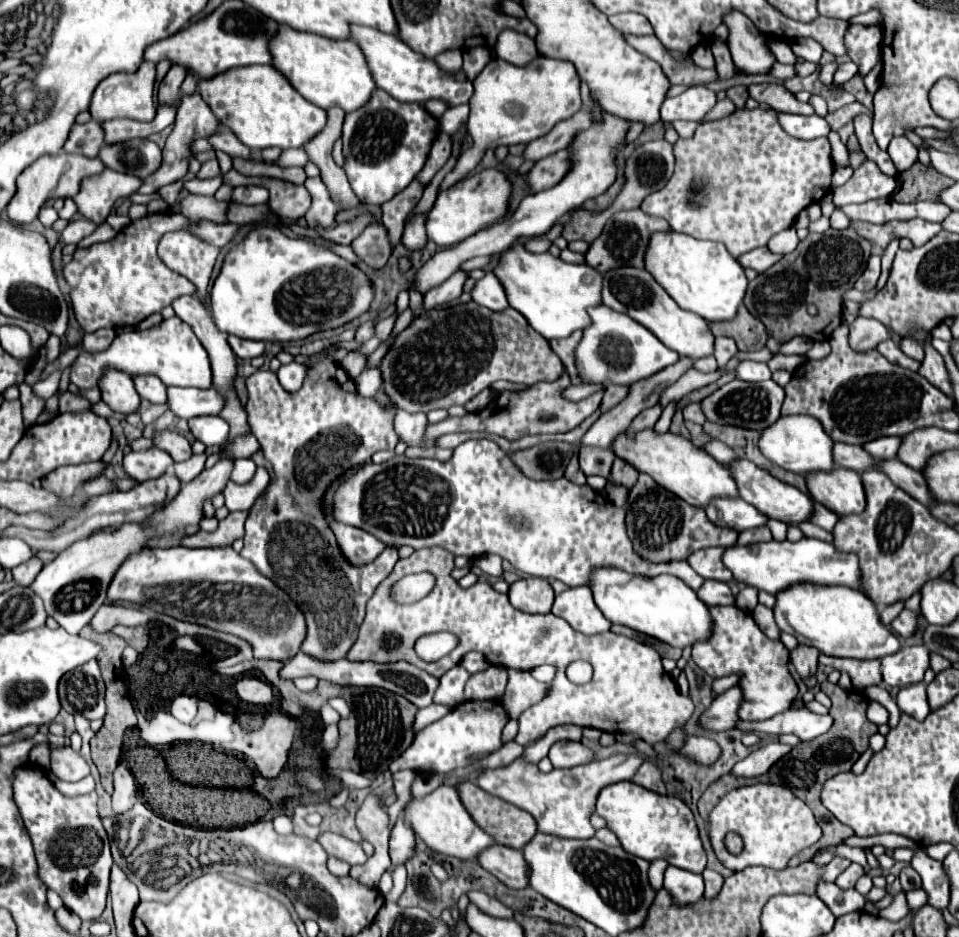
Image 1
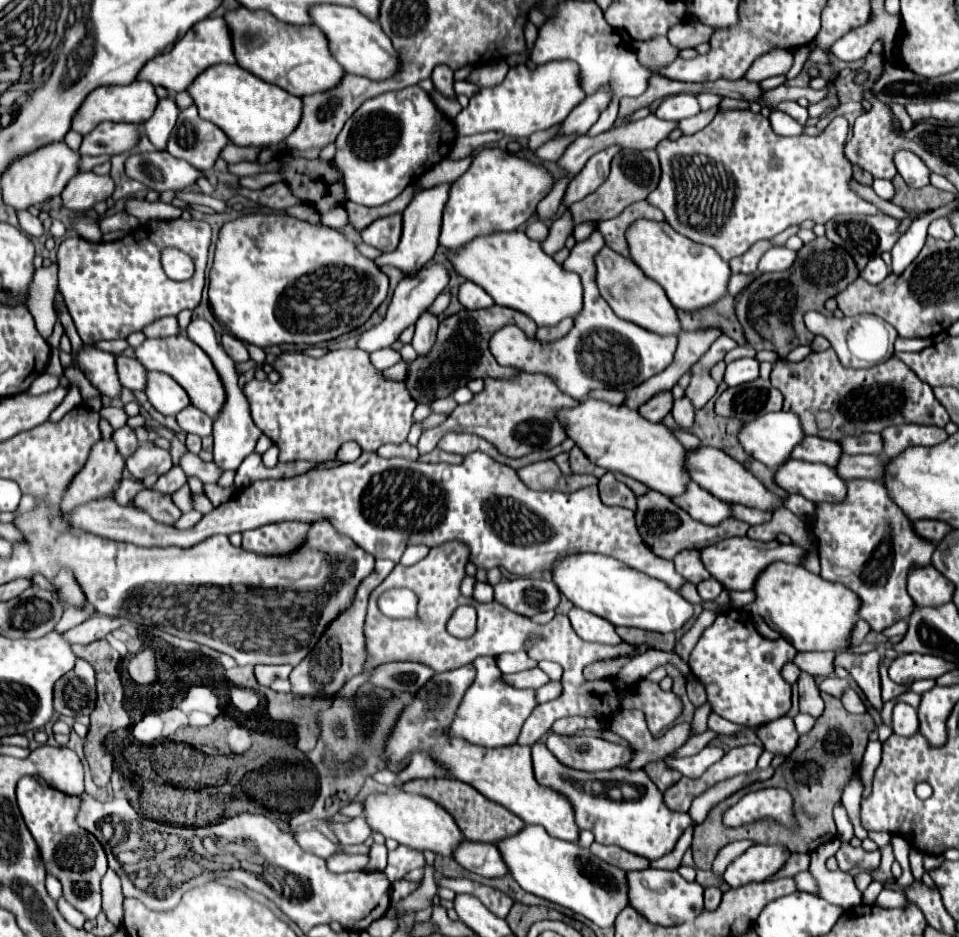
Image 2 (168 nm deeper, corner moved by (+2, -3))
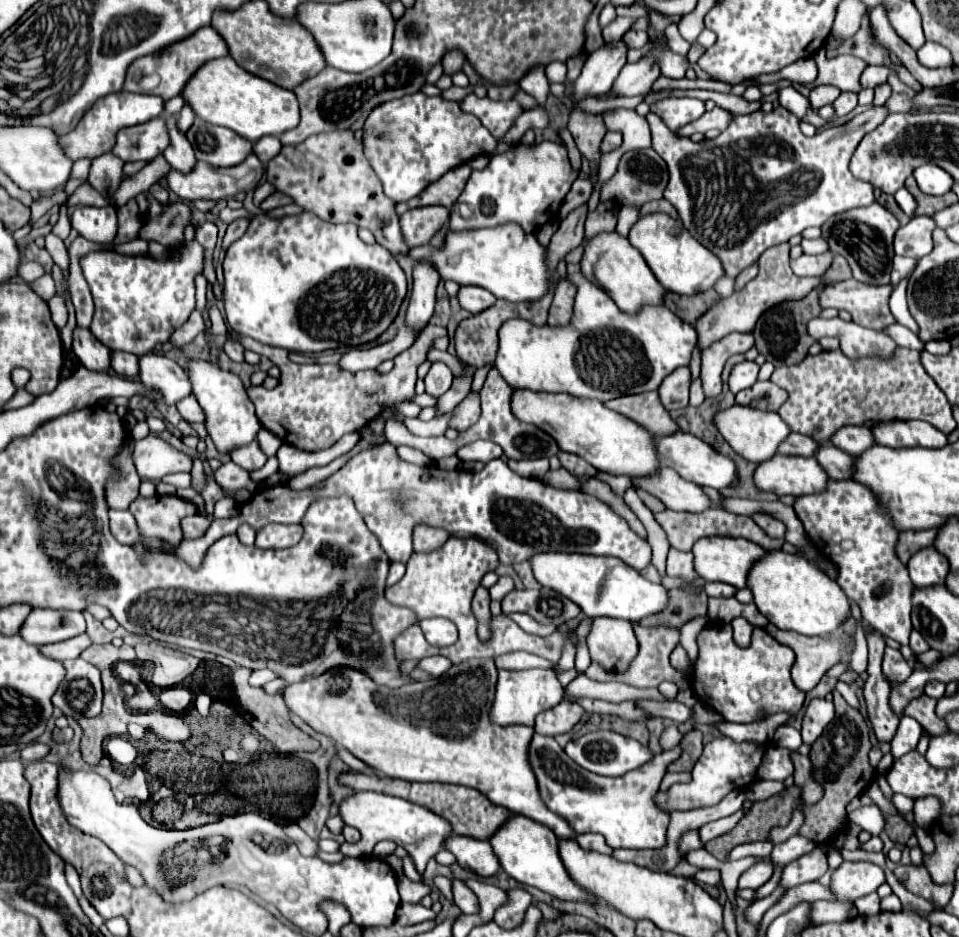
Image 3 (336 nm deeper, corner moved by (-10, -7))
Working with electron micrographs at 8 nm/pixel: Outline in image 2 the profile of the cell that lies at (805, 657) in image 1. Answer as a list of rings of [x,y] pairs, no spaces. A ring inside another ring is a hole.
[[[802,673],[798,679],[798,691],[800,691],[800,701],[798,701],[800,713],[808,713],[810,717],[818,719],[824,711],[824,701],[814,683],[814,677],[808,673]]]

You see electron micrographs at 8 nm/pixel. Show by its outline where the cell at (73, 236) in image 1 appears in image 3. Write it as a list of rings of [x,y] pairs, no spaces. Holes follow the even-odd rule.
[[[184,203],[166,205],[166,211],[158,219],[144,223],[138,235],[140,239],[154,239],[170,249],[184,239],[182,231],[190,223],[190,215],[192,211]]]

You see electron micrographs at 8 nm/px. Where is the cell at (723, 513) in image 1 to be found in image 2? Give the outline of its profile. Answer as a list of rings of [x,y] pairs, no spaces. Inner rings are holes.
[[[692,481],[686,485],[686,491],[682,495],[678,495],[678,497],[672,497],[672,501],[678,507],[682,507],[692,519],[702,521],[706,525],[716,525],[722,519],[730,517],[728,503],[720,501],[718,497],[704,491],[702,487],[698,487]]]

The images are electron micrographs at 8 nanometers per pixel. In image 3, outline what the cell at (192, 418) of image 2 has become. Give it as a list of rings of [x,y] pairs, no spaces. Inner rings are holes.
[[[190,395],[190,397],[182,399],[176,407],[178,407],[180,415],[184,417],[184,421],[204,425],[204,411],[202,411],[202,407],[198,405],[198,401],[196,401],[196,397],[194,397],[194,395]]]

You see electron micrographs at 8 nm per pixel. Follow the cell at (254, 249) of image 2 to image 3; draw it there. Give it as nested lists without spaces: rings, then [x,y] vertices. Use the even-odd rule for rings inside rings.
[[[260,213],[256,217],[252,217],[246,233],[242,235],[242,239],[234,241],[224,257],[224,307],[226,307],[226,319],[228,325],[240,333],[240,335],[248,335],[264,345],[272,345],[272,347],[284,347],[288,351],[300,351],[300,353],[318,353],[318,351],[326,351],[326,349],[336,349],[336,347],[354,347],[354,345],[362,345],[368,341],[374,341],[378,335],[382,335],[388,325],[394,321],[394,317],[398,315],[400,303],[406,297],[406,275],[400,269],[400,265],[396,263],[396,259],[392,257],[392,253],[384,247],[380,247],[378,243],[374,245],[366,245],[364,241],[360,241],[358,233],[356,233],[356,225],[352,223],[344,223],[344,225],[334,225],[334,223],[326,223],[322,221],[318,215],[314,213],[302,213],[302,215],[292,215],[292,217],[282,217],[282,219],[272,219],[266,213]]]

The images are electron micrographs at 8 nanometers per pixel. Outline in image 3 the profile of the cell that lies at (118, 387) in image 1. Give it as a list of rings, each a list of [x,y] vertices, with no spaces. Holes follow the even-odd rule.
[[[74,329],[74,343],[72,343],[72,351],[76,353],[78,361],[90,369],[90,371],[100,371],[100,373],[108,373],[110,371],[110,363],[112,363],[112,351],[108,347],[104,347],[88,329]]]

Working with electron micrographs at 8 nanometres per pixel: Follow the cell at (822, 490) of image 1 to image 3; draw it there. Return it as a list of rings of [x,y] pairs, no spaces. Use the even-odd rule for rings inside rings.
[[[776,455],[766,463],[760,463],[754,481],[760,489],[776,495],[812,495],[824,493],[828,473],[820,467],[814,457],[786,457]]]

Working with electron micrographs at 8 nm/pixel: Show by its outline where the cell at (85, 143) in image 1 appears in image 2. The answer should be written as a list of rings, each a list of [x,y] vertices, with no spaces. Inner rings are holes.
[[[104,121],[84,137],[80,153],[114,157],[136,147],[140,143],[140,137],[142,137],[142,125]]]

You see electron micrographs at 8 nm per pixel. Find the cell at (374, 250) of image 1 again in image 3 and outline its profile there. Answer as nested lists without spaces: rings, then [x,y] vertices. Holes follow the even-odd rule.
[[[420,207],[410,209],[400,217],[402,239],[408,247],[418,247],[430,241],[430,237],[448,221],[446,207]]]

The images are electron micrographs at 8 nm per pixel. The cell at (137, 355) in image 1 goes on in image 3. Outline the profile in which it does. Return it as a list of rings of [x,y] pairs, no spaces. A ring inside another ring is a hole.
[[[190,359],[186,363],[186,375],[192,385],[192,393],[198,399],[200,407],[206,413],[206,431],[212,437],[218,451],[230,453],[232,449],[250,443],[256,433],[260,431],[260,423],[256,419],[252,401],[246,395],[244,383],[238,375],[230,371],[222,371],[216,363],[202,361],[202,359]]]

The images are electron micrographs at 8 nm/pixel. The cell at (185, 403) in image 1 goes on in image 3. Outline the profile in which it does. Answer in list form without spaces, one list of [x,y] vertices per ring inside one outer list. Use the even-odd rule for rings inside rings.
[[[146,353],[140,357],[140,381],[154,389],[164,405],[176,405],[190,395],[190,383],[186,379],[184,369],[164,355]]]

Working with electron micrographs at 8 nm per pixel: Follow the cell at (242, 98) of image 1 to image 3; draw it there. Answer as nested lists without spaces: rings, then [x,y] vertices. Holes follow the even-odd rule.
[[[232,57],[212,59],[202,65],[184,87],[182,97],[204,121],[228,127],[252,143],[266,135],[282,135],[300,123],[300,107],[292,91],[244,71]]]

